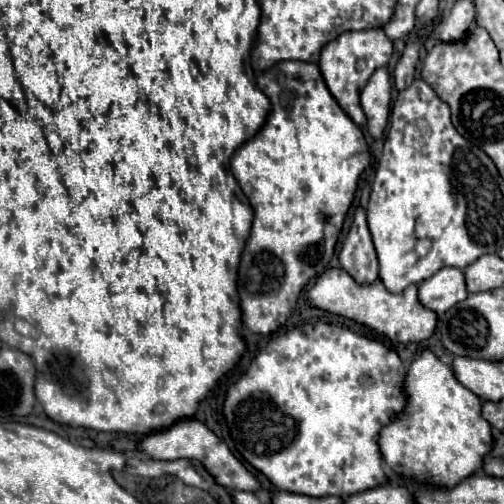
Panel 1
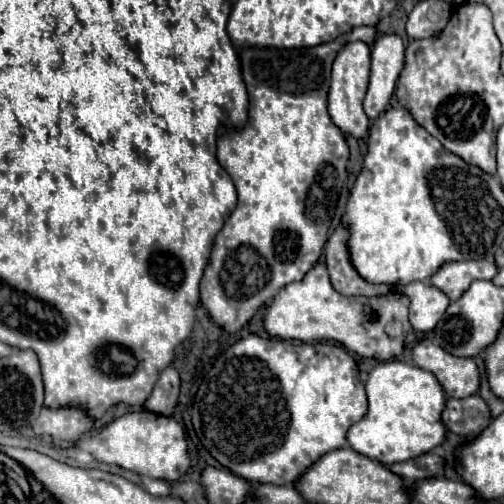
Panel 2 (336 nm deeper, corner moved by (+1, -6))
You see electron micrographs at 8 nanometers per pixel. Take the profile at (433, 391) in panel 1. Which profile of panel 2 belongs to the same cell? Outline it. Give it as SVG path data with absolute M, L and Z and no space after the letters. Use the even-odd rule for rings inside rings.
M380 362L368 372L364 386L368 394L368 412L346 434L348 444L358 454L390 466L394 462L412 460L444 442L446 426L440 414L446 400L434 374L406 362Z

